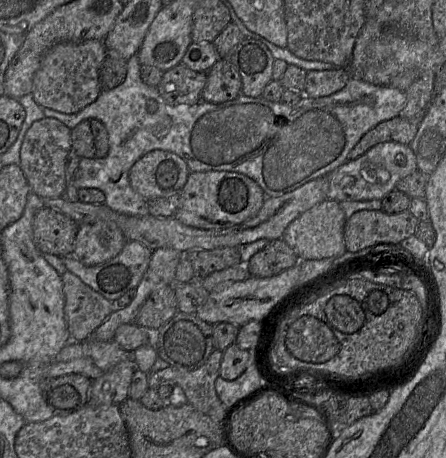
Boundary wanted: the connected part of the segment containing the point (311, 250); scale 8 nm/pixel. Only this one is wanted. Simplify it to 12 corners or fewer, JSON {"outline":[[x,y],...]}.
{"outline":[[324,200],[282,239],[299,260],[342,256],[345,214]]}

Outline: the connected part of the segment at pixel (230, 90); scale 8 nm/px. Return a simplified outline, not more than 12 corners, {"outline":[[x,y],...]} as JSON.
{"outline":[[228,58],[207,71],[201,100],[237,98],[241,77]]}

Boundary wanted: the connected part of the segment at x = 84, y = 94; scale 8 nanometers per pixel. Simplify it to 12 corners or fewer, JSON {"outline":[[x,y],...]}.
{"outline":[[103,40],[54,45],[33,77],[40,107],[75,114],[101,92]]}

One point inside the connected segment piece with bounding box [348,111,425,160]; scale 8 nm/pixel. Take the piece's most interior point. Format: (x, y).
(400, 130)

